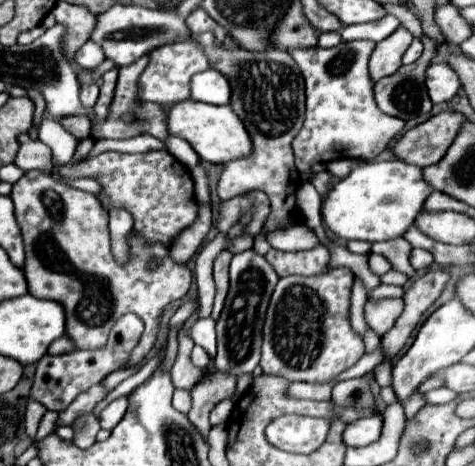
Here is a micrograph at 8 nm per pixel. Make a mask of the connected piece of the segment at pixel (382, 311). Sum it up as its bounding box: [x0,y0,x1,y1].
[365,299,403,337]

